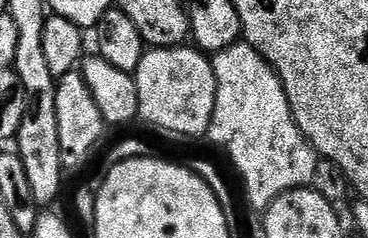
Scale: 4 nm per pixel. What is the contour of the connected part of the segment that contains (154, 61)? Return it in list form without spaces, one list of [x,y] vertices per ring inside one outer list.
[[[190,45],[147,50],[133,76],[136,93],[140,97],[138,113],[141,122],[151,123],[152,126],[159,127],[162,131],[171,131],[174,135],[205,136],[209,132],[216,105],[216,77],[213,62],[203,52]]]

